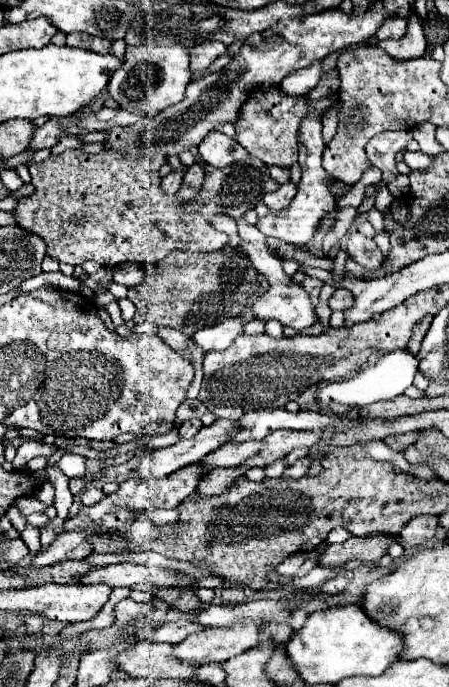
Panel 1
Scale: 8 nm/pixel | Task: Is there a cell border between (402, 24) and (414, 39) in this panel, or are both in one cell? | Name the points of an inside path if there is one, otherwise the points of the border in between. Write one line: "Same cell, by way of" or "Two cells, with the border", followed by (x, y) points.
Two cells, with the border (374, 41), (386, 39), (402, 39), (402, 37), (406, 35), (406, 33), (408, 32), (408, 20)

